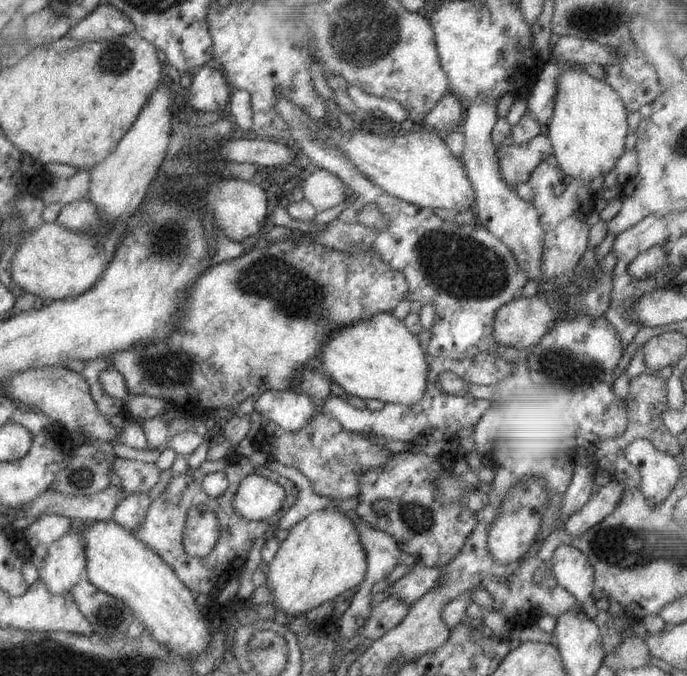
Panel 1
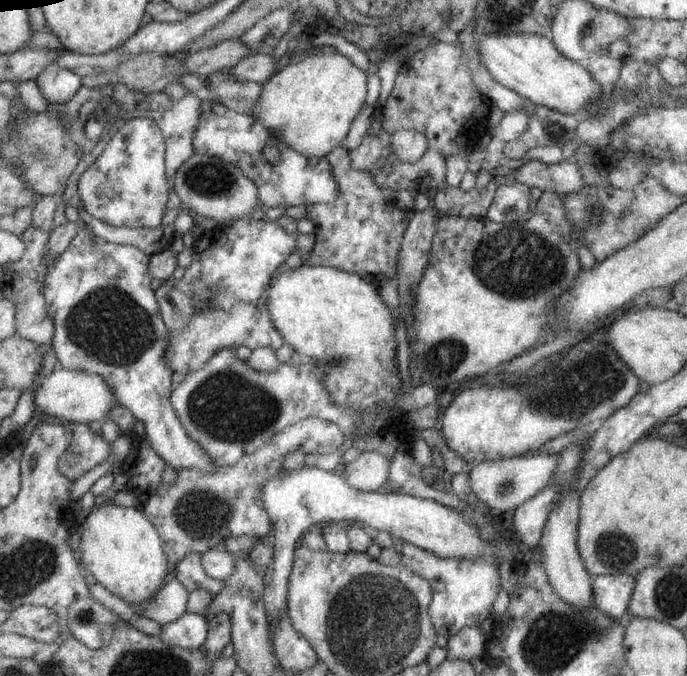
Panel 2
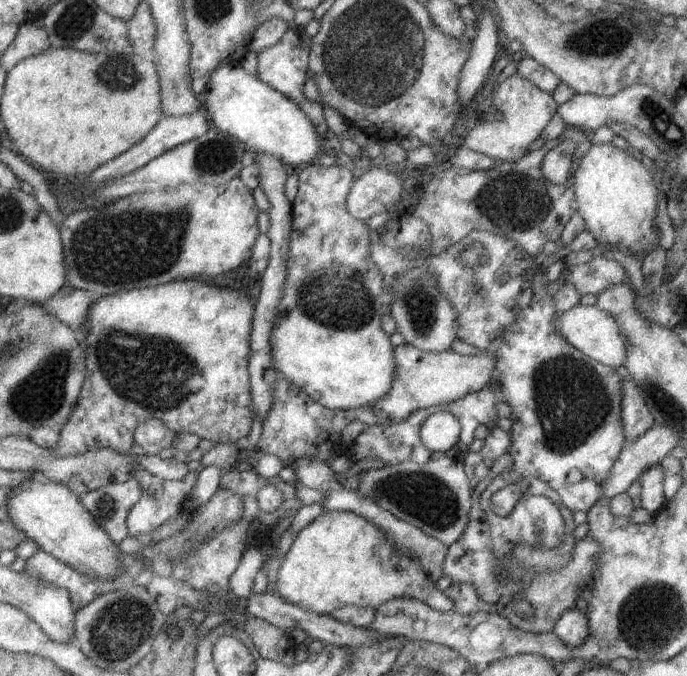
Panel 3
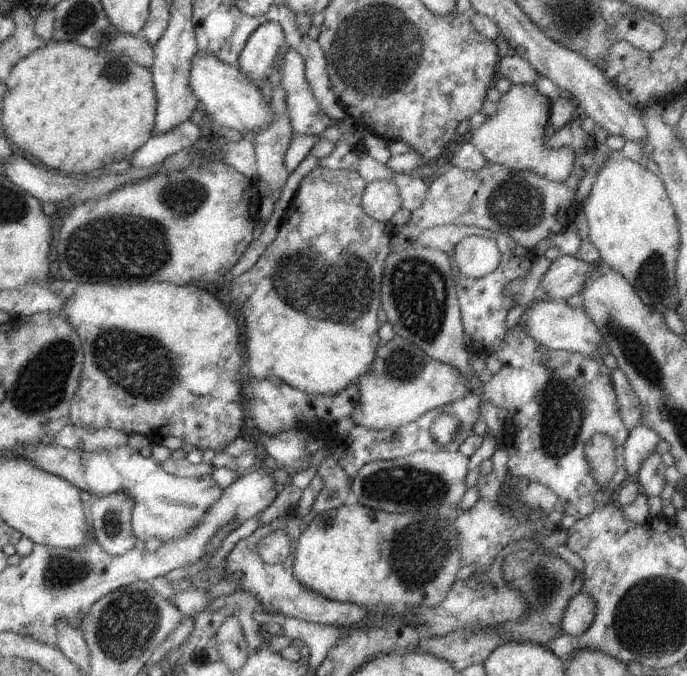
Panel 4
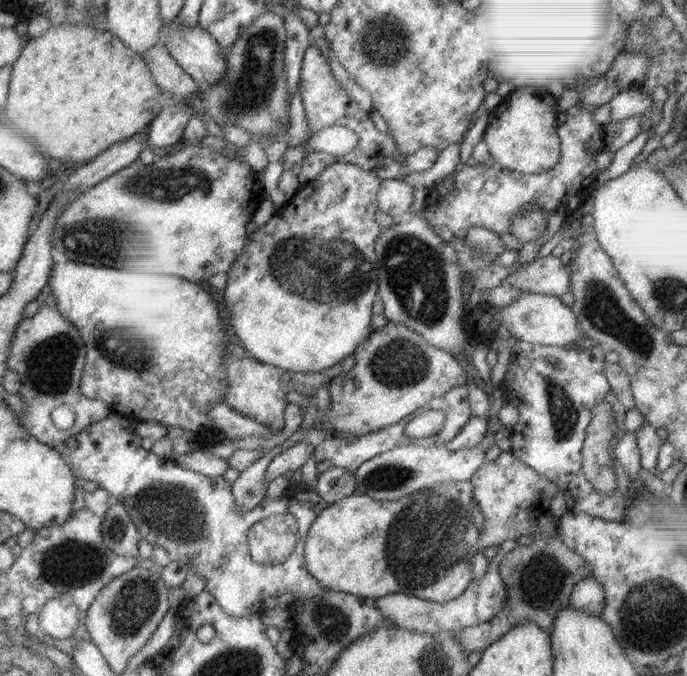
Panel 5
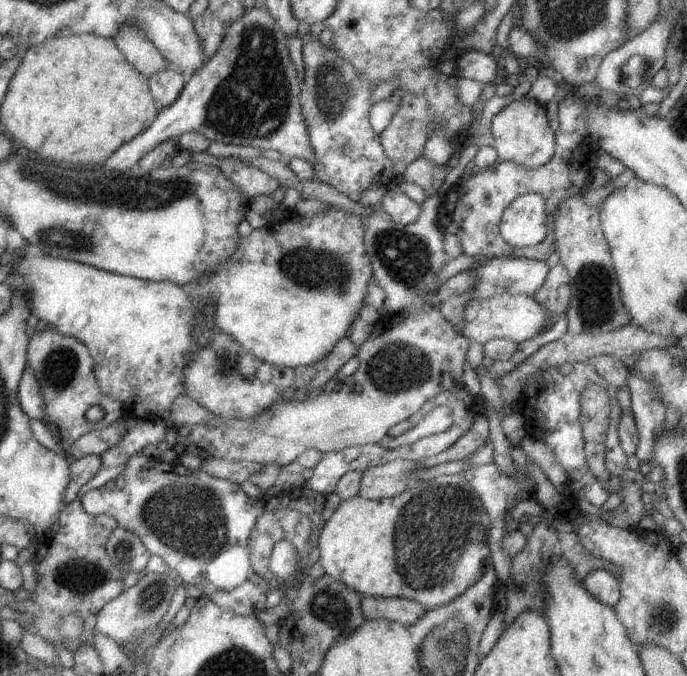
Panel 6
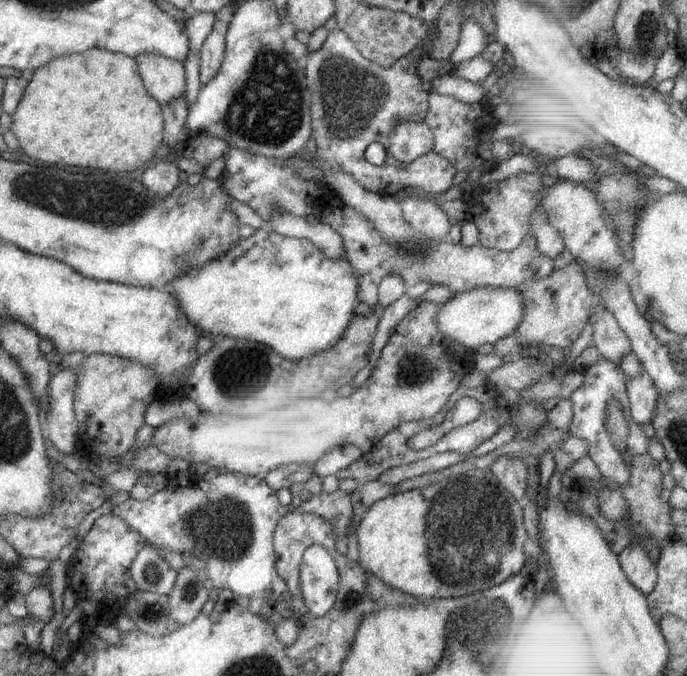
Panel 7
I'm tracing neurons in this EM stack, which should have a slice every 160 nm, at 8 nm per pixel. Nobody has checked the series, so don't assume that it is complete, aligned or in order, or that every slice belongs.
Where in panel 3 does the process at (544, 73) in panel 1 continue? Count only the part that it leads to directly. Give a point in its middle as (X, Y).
(639, 106)

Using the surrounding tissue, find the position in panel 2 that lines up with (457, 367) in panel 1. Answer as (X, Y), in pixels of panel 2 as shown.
(220, 308)

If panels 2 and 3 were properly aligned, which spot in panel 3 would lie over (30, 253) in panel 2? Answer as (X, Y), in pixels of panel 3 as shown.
(633, 486)

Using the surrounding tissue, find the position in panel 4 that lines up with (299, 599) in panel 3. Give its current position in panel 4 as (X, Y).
(299, 599)

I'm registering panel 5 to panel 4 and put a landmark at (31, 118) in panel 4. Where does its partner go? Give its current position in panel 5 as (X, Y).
(35, 108)

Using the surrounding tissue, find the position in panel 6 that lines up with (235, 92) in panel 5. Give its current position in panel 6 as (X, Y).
(231, 99)

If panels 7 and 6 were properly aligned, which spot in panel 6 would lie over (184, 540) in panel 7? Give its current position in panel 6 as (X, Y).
(161, 529)

